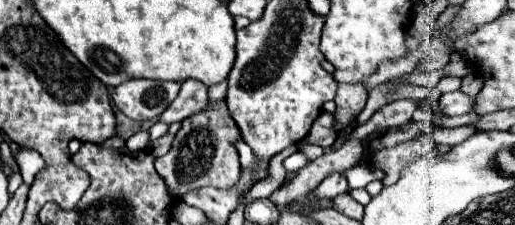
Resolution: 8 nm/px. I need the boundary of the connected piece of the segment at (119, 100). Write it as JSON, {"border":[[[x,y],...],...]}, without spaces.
{"border":[[[129,79],[113,89],[111,97],[117,109],[133,121],[149,121],[159,117],[179,93],[175,81],[139,81]]]}

